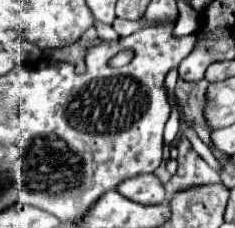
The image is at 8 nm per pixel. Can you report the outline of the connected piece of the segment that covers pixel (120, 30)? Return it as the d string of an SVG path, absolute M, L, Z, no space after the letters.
M116 19L116 21L112 23L112 27L114 27L114 31L116 31L118 35L130 35L130 33L138 31L140 25L142 25L140 21L126 21L126 19Z

